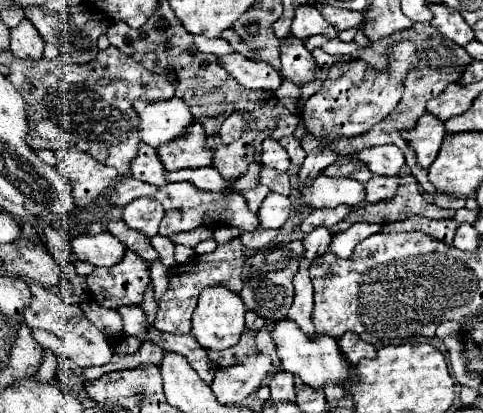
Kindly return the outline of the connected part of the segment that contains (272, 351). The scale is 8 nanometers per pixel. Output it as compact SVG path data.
M264 325L264 327L258 331L258 335L256 335L256 349L272 359L272 369L276 371L276 367L280 365L280 359L278 359L278 355L276 355L276 345L274 345L274 341L272 341L272 337L270 337L270 331L272 331L270 325Z

